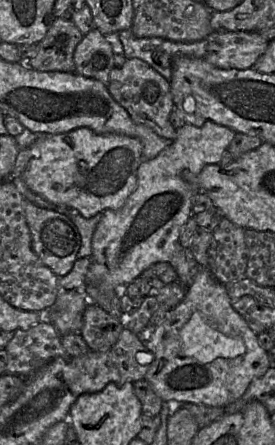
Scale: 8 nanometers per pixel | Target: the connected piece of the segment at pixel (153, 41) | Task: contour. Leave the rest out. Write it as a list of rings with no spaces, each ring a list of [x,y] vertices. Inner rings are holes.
[[[132,29],[118,33],[126,59],[144,61],[166,80],[170,81],[172,66],[177,57],[204,58],[207,39],[194,42],[175,42],[161,37],[136,37]]]

